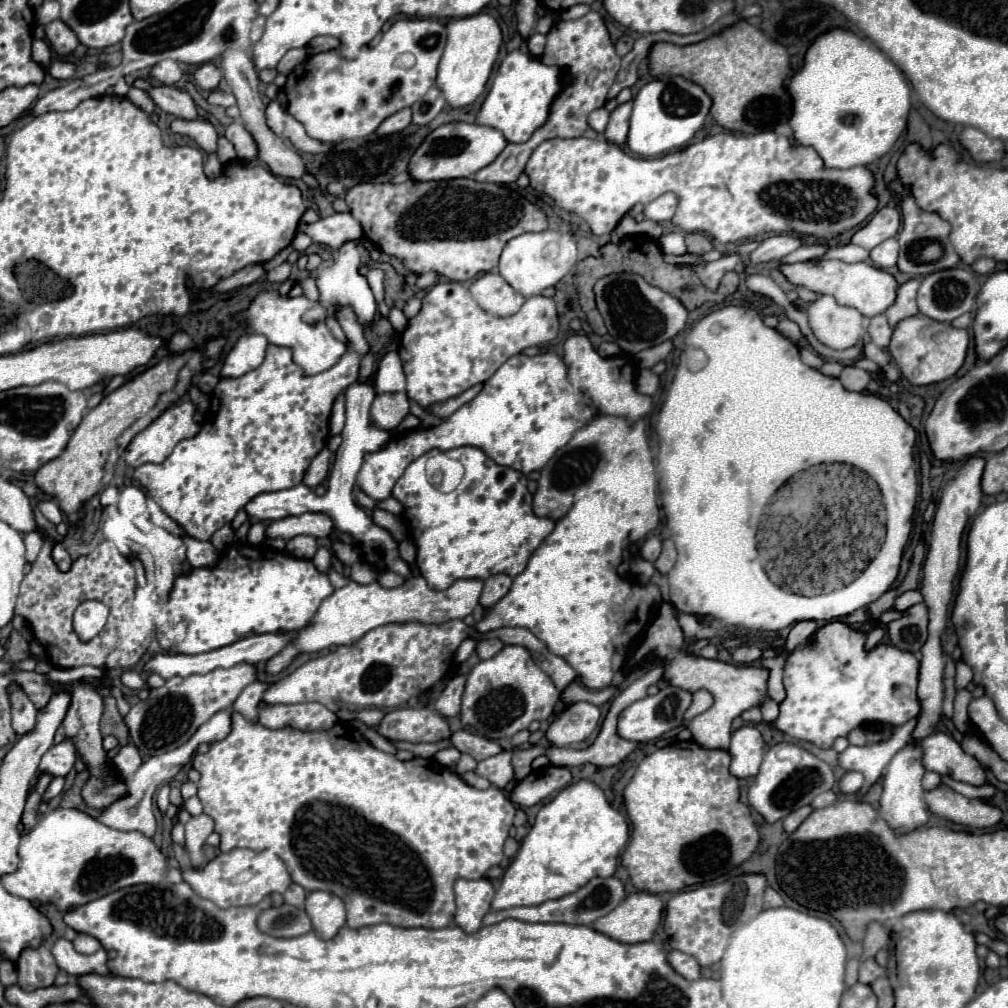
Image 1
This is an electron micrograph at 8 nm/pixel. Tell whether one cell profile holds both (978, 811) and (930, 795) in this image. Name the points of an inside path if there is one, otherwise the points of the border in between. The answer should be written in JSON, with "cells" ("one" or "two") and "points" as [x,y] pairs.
{"cells":"one","points":[[953,813]]}

